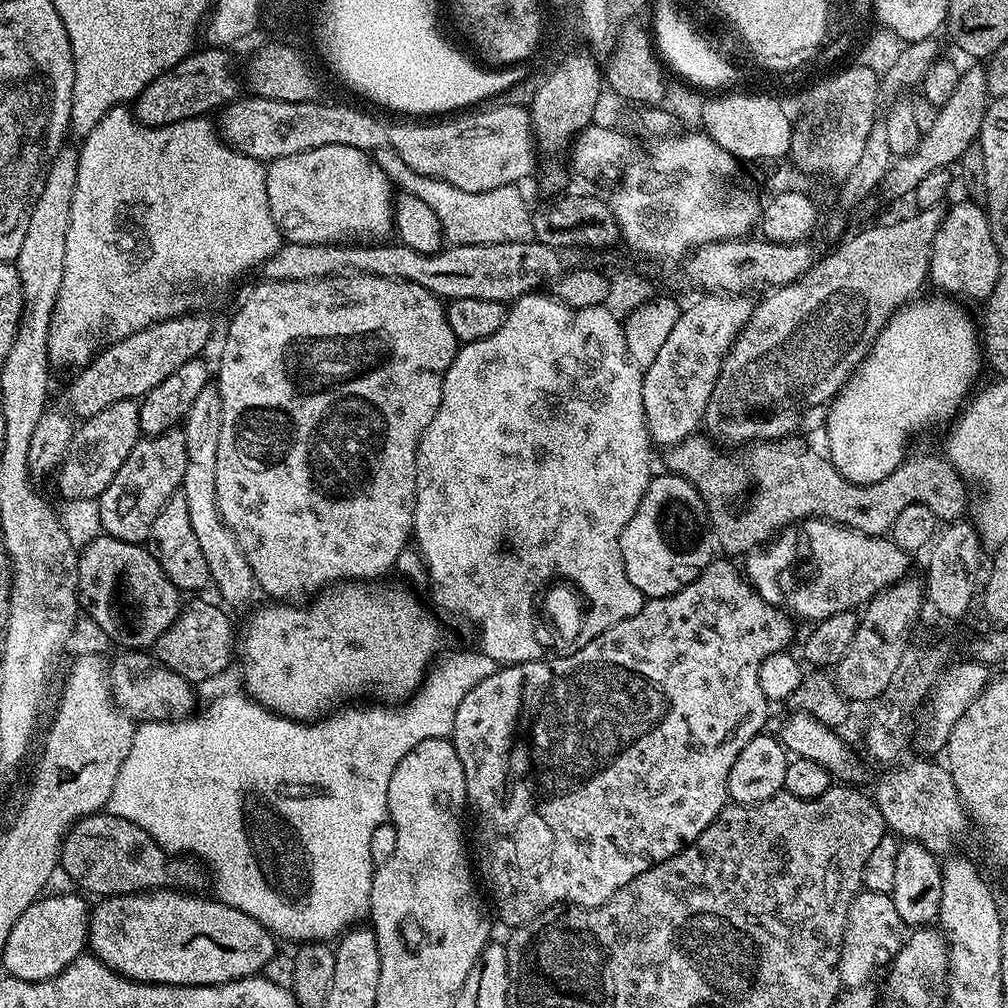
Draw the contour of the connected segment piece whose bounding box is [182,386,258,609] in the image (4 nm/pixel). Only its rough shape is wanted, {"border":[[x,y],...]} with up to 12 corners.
{"border":[[219,387],[182,421],[190,527],[229,609],[258,585],[218,506]]}

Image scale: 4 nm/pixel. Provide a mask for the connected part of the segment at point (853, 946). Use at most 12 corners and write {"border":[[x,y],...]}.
{"border":[[891,895],[850,902],[840,983],[862,988],[891,965],[906,925]]}

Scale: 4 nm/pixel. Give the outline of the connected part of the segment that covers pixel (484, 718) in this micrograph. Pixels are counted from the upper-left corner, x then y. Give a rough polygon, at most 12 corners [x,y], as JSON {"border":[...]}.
{"border":[[497,667],[450,737],[481,815],[504,806],[522,672]]}

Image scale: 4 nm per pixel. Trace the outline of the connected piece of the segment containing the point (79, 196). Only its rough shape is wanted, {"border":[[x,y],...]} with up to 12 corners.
{"border":[[111,108],[78,148],[48,335],[203,309],[280,249],[211,119]]}

